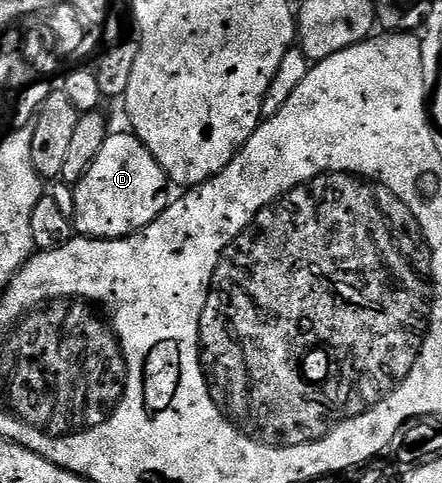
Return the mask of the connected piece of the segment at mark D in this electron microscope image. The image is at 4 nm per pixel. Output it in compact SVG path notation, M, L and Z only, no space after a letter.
M132 133L107 134L96 161L73 188L72 222L79 236L91 239L121 239L143 231L166 210L168 180L164 169Z

